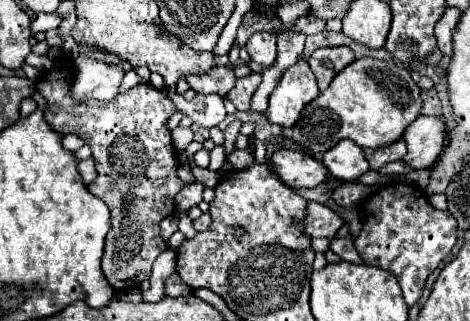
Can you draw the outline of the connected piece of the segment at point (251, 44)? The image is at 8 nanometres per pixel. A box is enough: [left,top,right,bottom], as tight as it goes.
[246,33,276,65]

